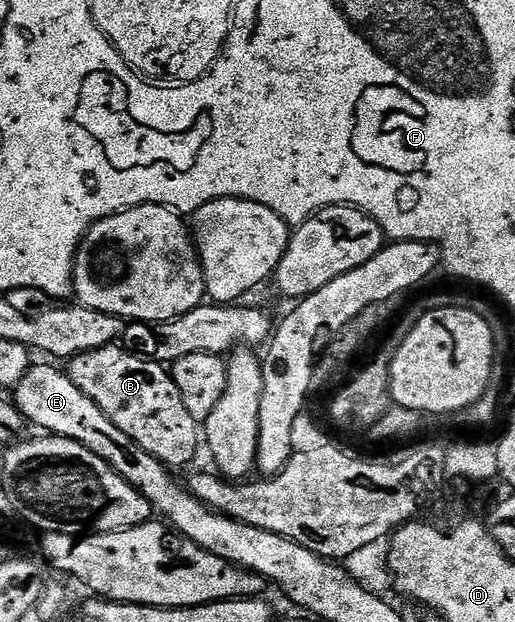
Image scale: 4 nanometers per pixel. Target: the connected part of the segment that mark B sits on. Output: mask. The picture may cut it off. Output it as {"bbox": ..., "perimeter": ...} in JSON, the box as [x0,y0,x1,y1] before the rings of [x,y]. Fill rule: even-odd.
{"bbox":[69,345,201,469],"perimeter":[[[108,345],[80,353],[69,365],[69,374],[77,389],[84,391],[121,433],[129,433],[141,449],[171,469],[194,461],[199,445],[201,449],[201,427],[189,409],[185,409],[175,378],[164,364],[152,363],[122,345]]]}

